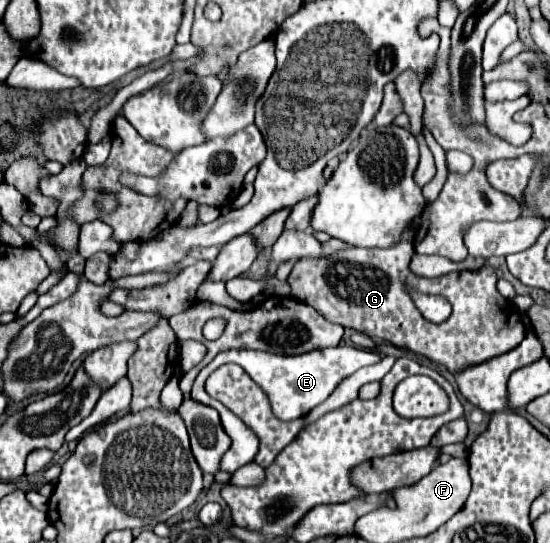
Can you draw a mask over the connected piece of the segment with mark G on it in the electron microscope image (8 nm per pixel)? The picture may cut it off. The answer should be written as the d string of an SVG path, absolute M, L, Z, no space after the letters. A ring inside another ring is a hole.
M410 223L402 233L400 244L392 248L346 246L326 258L298 260L288 276L288 284L298 300L316 308L326 320L422 354L438 364L444 364L452 374L464 370L466 366L482 364L500 356L524 340L526 332L522 314L512 300L504 298L496 290L498 278L492 266L450 272L438 278L416 276L410 272L413 241L414 231ZM404 282L424 294L440 294L448 298L452 304L450 318L440 324L428 322L404 290Z

